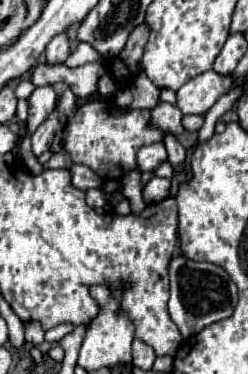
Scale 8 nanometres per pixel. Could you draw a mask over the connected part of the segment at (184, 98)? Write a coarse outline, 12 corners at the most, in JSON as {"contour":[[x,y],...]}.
{"contour":[[206,71],[176,91],[182,113],[204,115],[232,87]]}

